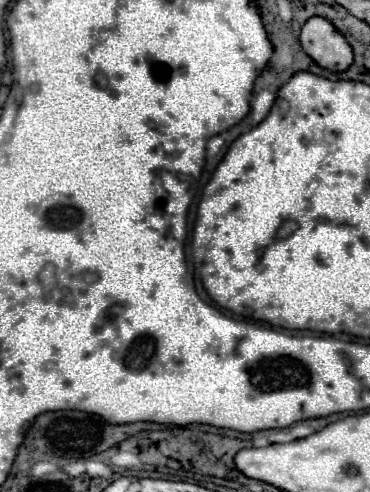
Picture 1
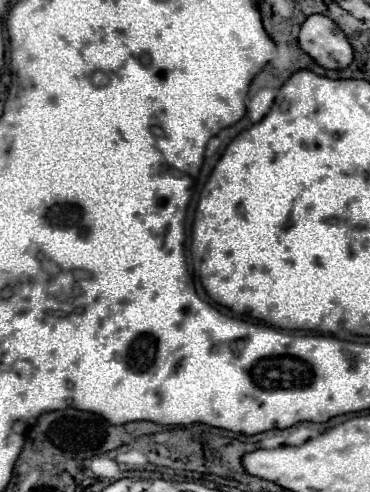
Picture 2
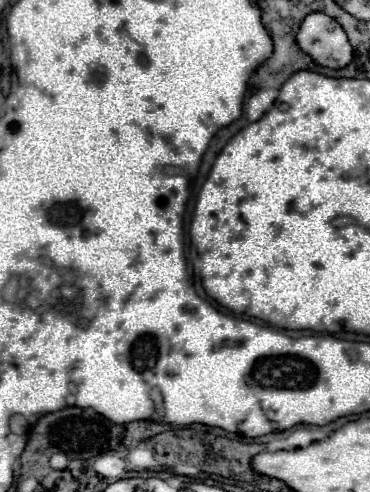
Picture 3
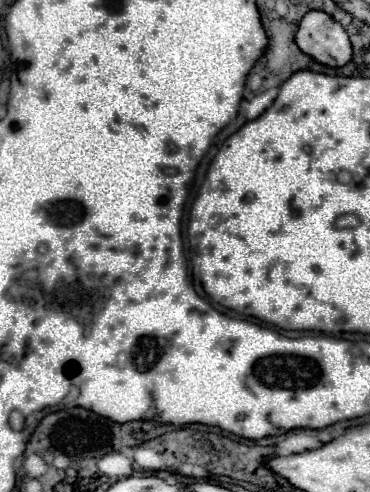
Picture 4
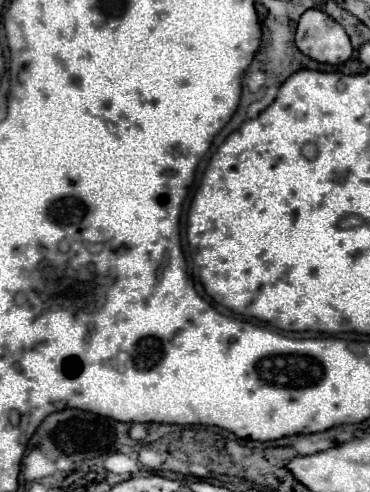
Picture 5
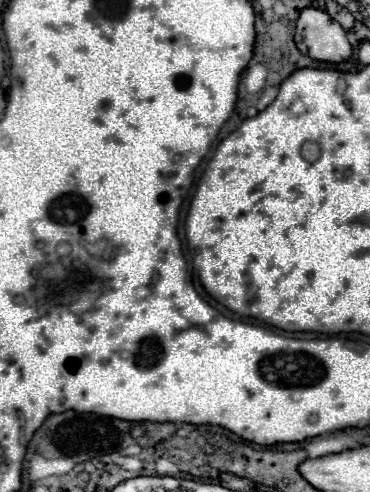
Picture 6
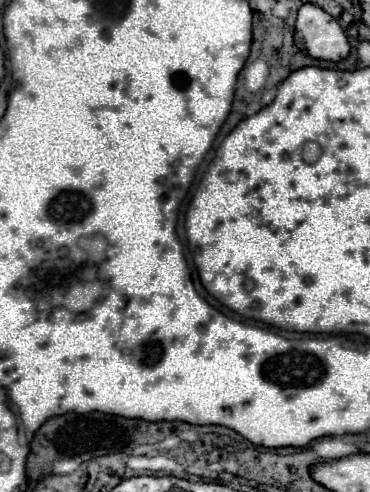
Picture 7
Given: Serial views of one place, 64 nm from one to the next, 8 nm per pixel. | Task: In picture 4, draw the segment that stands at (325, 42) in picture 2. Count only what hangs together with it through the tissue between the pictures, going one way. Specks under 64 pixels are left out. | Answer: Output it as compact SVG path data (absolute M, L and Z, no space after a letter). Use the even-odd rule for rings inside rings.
M320 10L304 14L296 32L296 44L304 54L330 68L340 68L352 58L352 46L344 28Z

